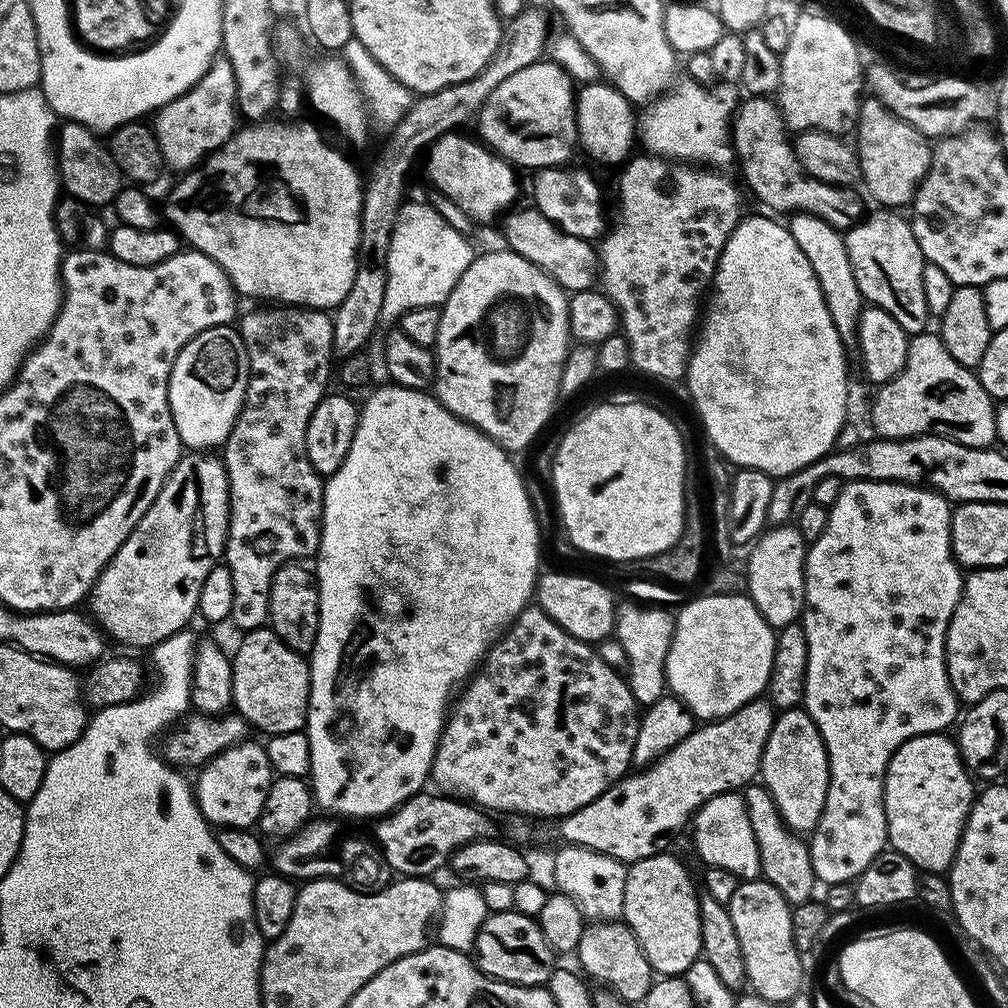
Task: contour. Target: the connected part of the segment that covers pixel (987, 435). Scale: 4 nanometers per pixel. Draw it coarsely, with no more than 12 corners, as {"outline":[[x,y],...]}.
{"outline":[[935,331],[879,385],[873,433],[989,447],[997,405]]}

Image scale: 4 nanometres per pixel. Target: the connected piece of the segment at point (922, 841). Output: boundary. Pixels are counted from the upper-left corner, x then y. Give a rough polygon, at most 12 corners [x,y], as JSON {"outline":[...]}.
{"outline":[[951,735],[915,736],[884,779],[888,844],[947,873],[973,777]]}

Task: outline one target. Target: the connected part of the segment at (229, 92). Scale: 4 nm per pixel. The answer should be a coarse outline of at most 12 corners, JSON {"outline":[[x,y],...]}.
{"outline":[[230,62],[160,118],[177,169],[215,157],[242,120]]}

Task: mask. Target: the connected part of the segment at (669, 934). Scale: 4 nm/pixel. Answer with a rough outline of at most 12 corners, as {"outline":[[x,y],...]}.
{"outline":[[663,851],[628,868],[622,920],[653,973],[702,956],[687,866]]}

